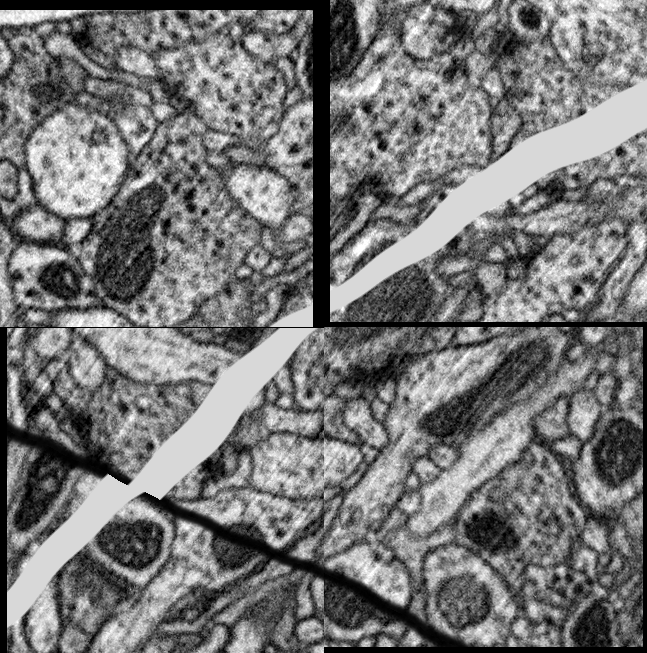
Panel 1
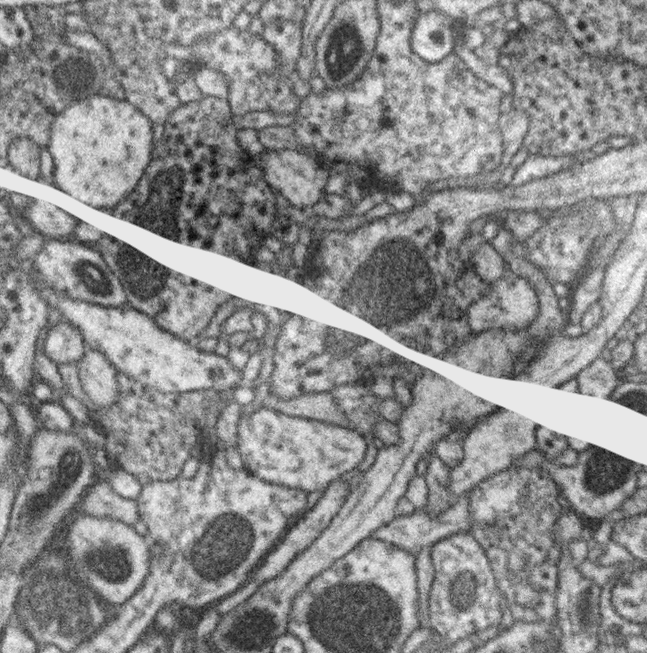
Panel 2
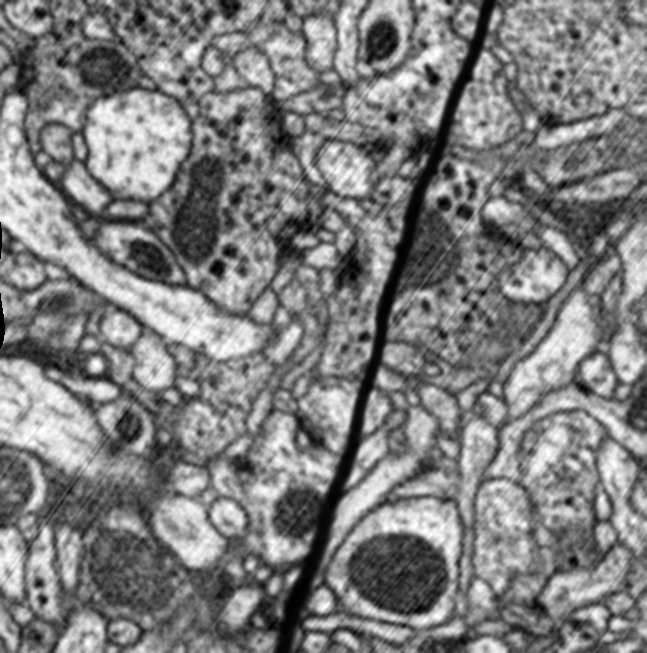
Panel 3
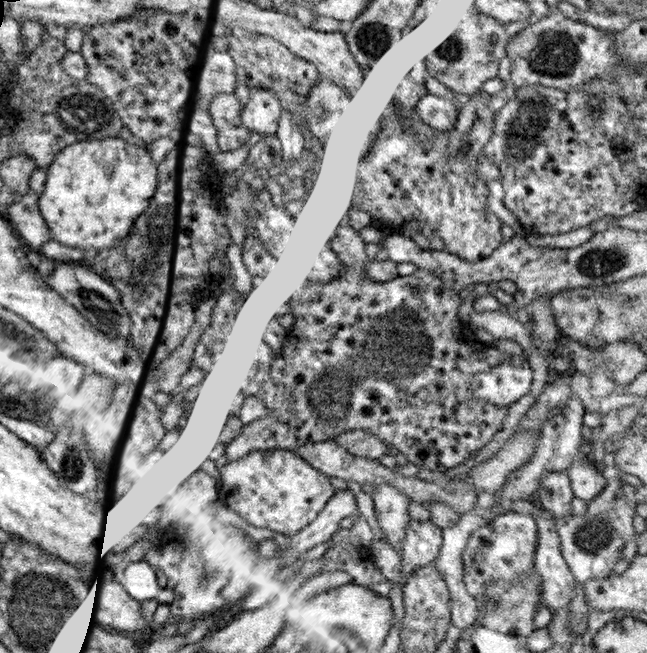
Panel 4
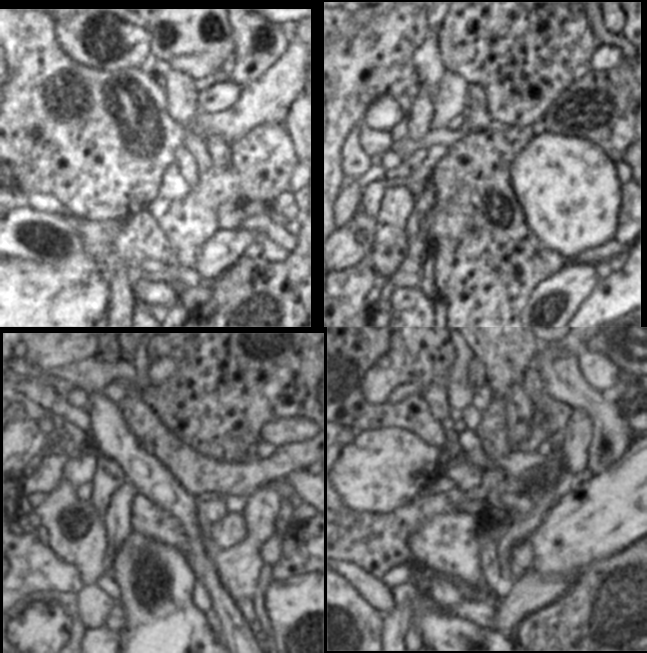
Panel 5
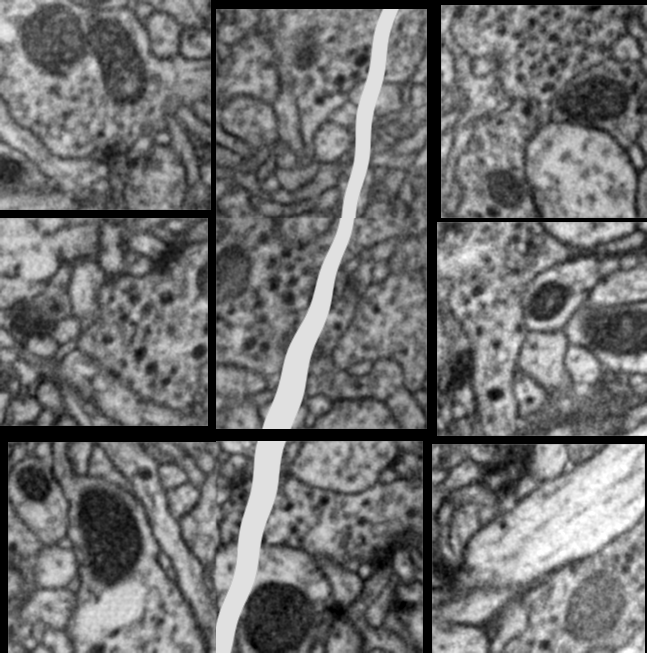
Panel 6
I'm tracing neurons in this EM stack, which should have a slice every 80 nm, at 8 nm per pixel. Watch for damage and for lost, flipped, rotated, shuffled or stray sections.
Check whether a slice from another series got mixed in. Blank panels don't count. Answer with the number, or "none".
none

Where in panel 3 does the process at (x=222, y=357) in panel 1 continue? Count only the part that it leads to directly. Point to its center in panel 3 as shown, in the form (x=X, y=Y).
(x=12, y=193)

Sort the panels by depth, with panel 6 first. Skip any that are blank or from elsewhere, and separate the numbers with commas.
6, 5, 4, 3, 2, 1

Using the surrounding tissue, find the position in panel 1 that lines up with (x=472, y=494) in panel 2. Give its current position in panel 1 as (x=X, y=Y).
(x=467, y=497)

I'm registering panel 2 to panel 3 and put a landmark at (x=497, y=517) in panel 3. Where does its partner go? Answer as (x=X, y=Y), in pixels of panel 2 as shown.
(x=451, y=567)

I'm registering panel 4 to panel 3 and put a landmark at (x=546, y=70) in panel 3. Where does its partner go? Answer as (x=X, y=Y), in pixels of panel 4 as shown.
(x=535, y=179)

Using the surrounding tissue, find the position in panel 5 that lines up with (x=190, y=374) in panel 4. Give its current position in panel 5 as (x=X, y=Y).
(x=452, y=369)

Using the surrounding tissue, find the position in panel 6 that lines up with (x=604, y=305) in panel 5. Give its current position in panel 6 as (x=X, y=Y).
(x=609, y=296)

